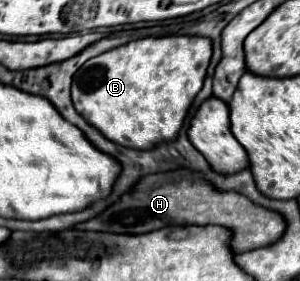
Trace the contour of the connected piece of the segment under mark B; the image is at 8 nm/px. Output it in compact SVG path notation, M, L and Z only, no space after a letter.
M145 37L89 59L73 77L71 99L77 113L109 141L131 145L129 149L153 149L157 143L173 141L183 119L203 87L211 61L207 37Z

